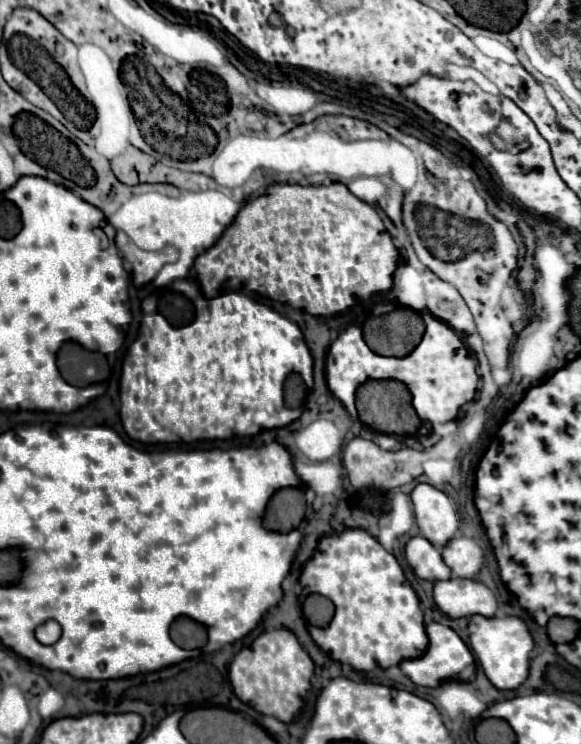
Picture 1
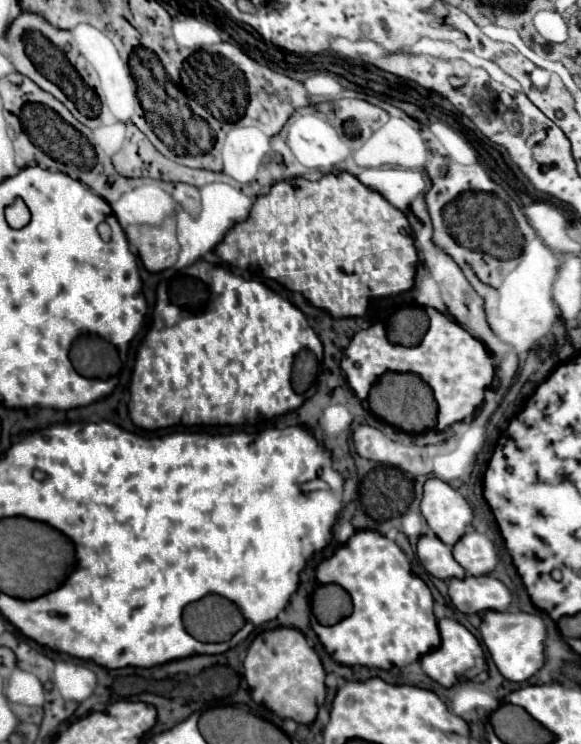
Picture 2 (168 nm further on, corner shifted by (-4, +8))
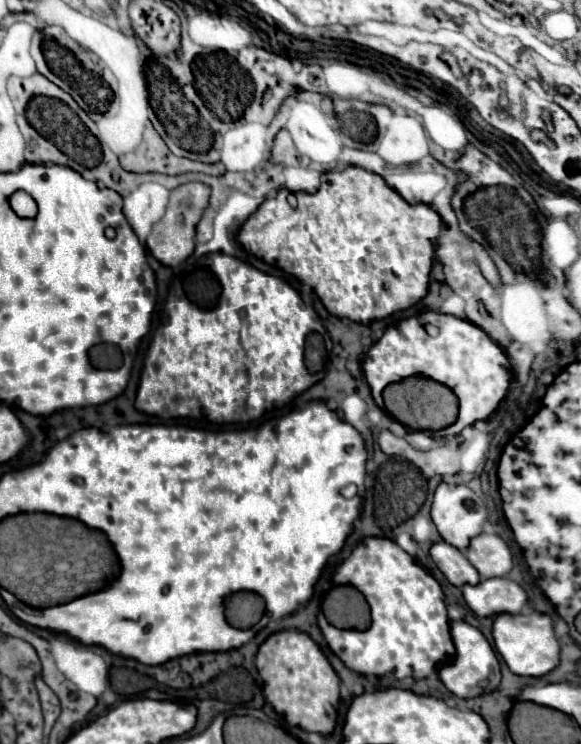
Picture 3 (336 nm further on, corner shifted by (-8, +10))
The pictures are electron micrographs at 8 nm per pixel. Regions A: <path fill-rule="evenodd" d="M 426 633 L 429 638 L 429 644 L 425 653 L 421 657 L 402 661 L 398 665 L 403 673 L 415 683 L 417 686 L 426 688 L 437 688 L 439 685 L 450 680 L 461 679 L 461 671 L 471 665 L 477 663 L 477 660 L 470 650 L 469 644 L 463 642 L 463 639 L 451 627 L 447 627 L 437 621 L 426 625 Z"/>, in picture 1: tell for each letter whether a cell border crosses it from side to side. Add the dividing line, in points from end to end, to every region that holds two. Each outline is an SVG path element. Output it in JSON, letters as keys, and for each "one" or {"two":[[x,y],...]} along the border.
{"A":"one"}

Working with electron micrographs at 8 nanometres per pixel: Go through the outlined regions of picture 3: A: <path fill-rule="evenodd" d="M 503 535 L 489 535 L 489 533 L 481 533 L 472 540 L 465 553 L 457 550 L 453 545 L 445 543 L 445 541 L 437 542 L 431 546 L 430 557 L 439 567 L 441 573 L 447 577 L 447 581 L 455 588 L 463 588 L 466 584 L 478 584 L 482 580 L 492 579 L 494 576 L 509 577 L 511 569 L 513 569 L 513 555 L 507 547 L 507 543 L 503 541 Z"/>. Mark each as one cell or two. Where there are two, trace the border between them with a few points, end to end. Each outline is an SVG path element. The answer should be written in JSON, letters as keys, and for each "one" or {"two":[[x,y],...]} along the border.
{"A":{"two":[[464,553],[468,562],[482,579]]}}

